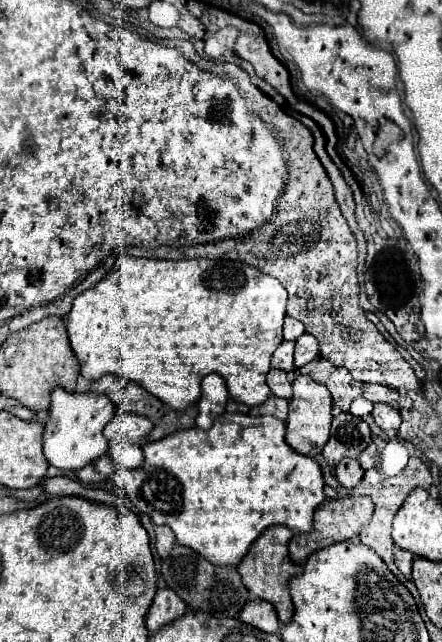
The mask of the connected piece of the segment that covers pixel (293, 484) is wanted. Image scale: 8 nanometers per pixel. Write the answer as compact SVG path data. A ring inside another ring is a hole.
M225 412L213 420L207 432L201 428L181 430L157 442L143 444L143 452L143 466L135 470L119 468L111 474L113 482L127 492L139 512L149 514L155 524L167 524L179 544L193 548L215 566L237 566L251 542L273 524L287 526L293 532L311 532L313 512L325 500L325 482L319 464L287 446L285 422L275 416Z

